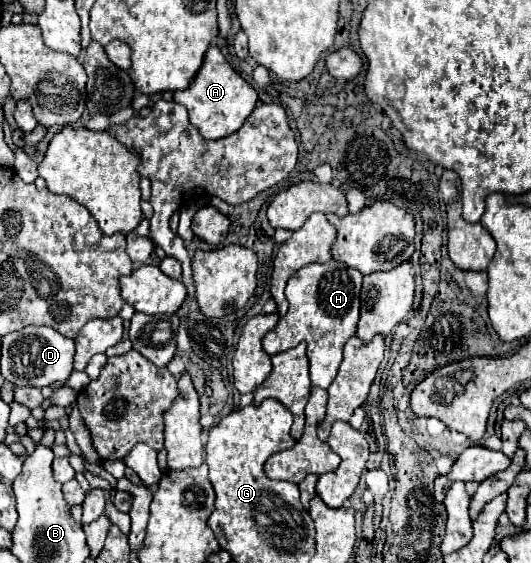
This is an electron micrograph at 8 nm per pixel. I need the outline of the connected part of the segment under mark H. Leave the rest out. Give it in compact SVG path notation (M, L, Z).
M337 260L303 266L287 282L285 296L289 300L289 312L263 338L263 350L273 356L297 346L297 342L307 342L309 360L313 362L313 386L327 388L337 376L345 342L357 332L361 278L363 274L359 270L349 268Z

